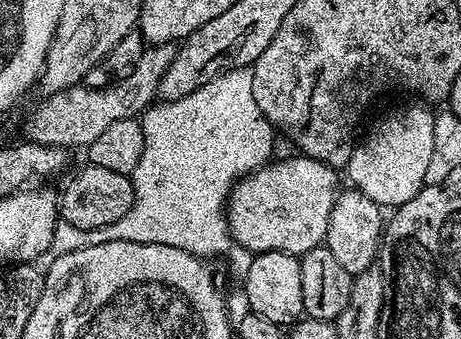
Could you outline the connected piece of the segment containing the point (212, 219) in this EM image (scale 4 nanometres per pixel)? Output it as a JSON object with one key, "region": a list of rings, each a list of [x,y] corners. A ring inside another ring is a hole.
{"region":[[[242,66],[236,70],[226,70],[224,74],[218,74],[212,82],[197,88],[197,92],[189,92],[189,96],[181,100],[152,104],[143,111],[141,121],[145,132],[145,152],[141,152],[137,168],[129,175],[135,193],[133,208],[129,208],[129,212],[125,212],[125,216],[121,216],[117,224],[100,230],[73,228],[73,224],[59,221],[53,232],[53,244],[49,244],[45,253],[36,258],[38,270],[46,274],[53,266],[53,260],[68,255],[69,252],[80,251],[86,246],[113,240],[129,240],[133,244],[169,244],[169,248],[181,248],[204,260],[212,260],[218,254],[227,254],[227,262],[236,274],[236,279],[246,278],[255,254],[237,244],[231,237],[225,207],[235,183],[251,171],[258,170],[272,157],[271,148],[277,137],[261,108],[257,108],[257,100],[253,100],[253,76],[250,69]]]}

